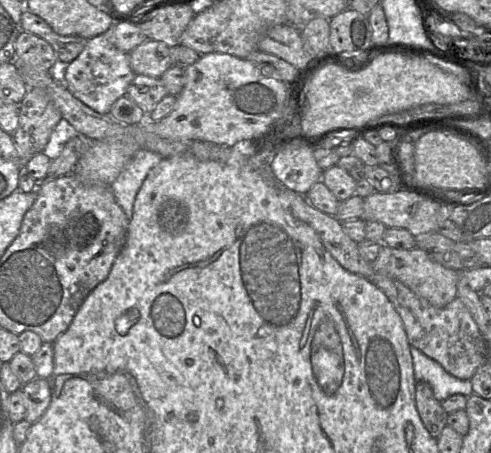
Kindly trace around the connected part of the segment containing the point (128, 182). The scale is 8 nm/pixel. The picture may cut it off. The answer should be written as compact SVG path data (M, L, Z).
M140 149L111 184L111 191L129 221L136 195L145 177L161 159L161 155L155 152Z

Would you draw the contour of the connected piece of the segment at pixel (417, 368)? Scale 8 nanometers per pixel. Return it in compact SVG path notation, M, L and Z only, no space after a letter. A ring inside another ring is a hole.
M410 346L410 352L415 380L429 383L434 397L439 402L443 402L454 394L461 394L466 397L473 394L470 380L460 380L450 375L438 362L413 346Z

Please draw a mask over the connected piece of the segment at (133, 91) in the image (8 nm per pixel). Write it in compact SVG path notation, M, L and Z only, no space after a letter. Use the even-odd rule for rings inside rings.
M136 75L124 96L133 100L146 113L150 113L156 104L168 94L159 77Z

